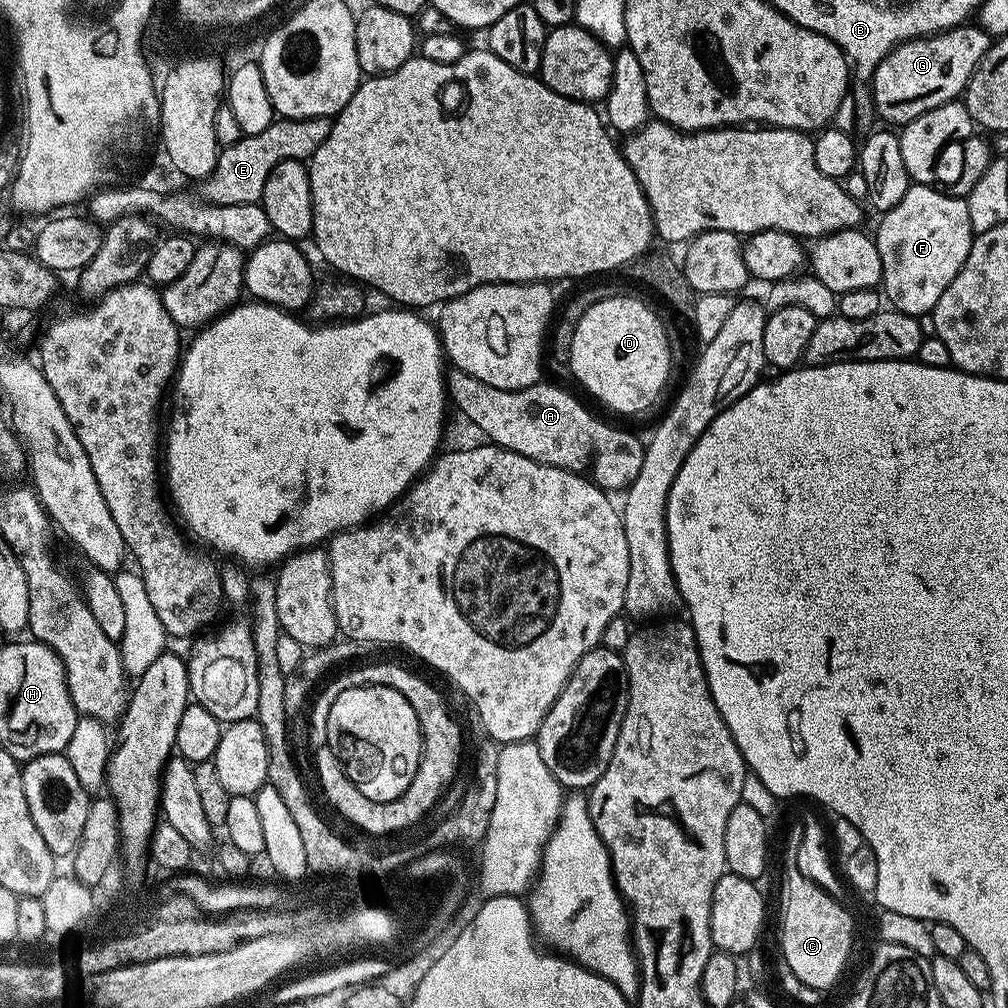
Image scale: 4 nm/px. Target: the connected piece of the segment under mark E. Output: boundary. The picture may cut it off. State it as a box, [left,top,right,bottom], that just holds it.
[203,116,333,204]

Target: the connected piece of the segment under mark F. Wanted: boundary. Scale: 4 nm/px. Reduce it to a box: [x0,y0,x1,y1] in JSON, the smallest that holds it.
[874,184,973,318]

